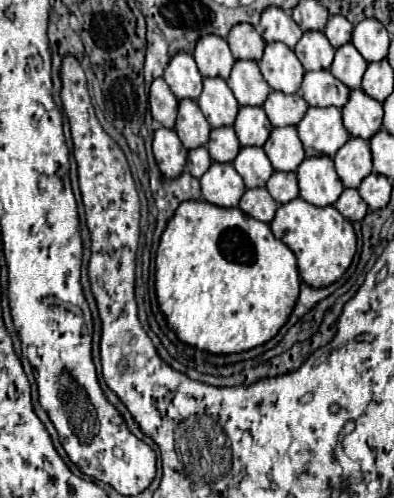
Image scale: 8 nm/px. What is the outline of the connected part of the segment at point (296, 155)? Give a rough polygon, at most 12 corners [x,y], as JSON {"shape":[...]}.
{"shape":[[275,127],[263,145],[275,171],[305,159],[295,127]]}

